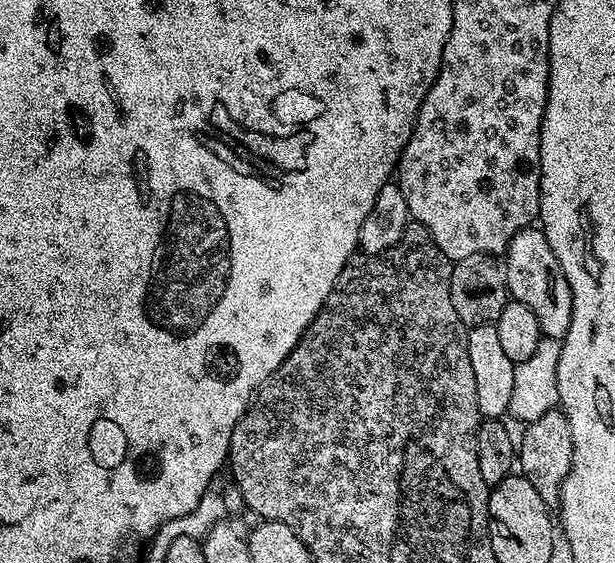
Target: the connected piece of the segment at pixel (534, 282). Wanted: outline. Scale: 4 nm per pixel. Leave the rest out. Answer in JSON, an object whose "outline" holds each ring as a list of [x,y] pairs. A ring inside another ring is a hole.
{"outline":[[[536,225],[522,228],[505,249],[503,265],[510,299],[527,304],[527,308],[535,312],[535,320],[539,320],[544,337],[564,339],[571,326],[571,288],[563,268],[559,268],[559,260],[555,260],[555,252],[551,252],[551,244],[547,244],[545,233]]]}

